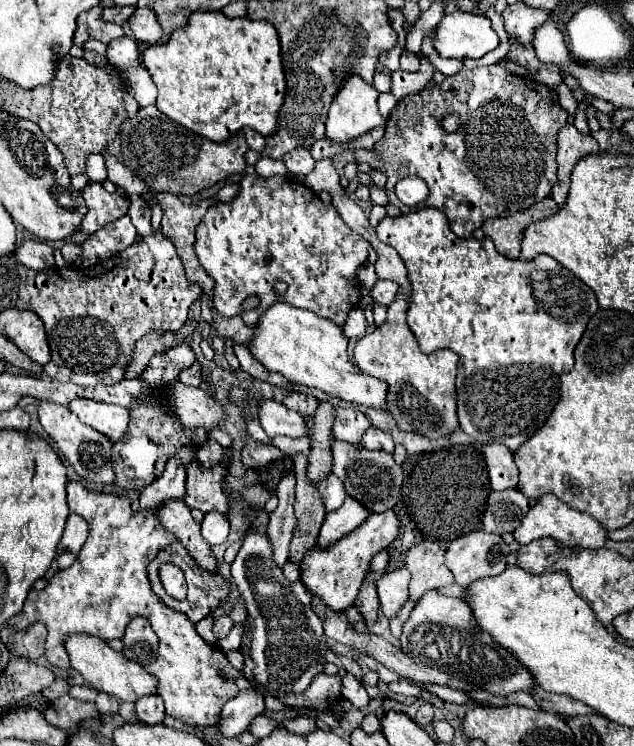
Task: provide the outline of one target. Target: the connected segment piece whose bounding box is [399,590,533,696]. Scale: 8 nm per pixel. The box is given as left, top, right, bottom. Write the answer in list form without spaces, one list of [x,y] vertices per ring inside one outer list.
[[[435,590],[427,592],[417,602],[411,616],[403,622],[403,634],[399,642],[401,650],[413,662],[449,672],[465,682],[473,682],[475,686],[485,686],[485,690],[489,690],[491,694],[507,696],[515,690],[529,692],[533,688],[531,674],[475,624],[471,608],[459,598],[447,598],[437,594]]]

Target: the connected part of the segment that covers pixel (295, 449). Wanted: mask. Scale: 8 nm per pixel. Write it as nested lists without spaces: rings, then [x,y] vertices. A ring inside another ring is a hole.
[[[303,436],[303,438],[273,438],[271,440],[273,446],[277,446],[285,456],[295,456],[295,454],[303,454],[307,456],[311,450],[311,438]]]

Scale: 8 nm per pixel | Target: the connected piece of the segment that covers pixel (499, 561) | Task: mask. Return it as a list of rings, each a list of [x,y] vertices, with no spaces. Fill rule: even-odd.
[[[475,530],[453,540],[445,554],[445,564],[459,586],[497,576],[507,568],[509,546],[497,534]]]

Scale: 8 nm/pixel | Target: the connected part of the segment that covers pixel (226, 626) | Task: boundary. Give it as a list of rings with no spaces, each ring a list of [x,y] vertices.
[[[225,614],[225,616],[221,616],[221,618],[215,622],[215,626],[213,626],[213,634],[215,634],[217,640],[223,640],[223,638],[229,634],[231,628],[233,628],[233,620]]]

